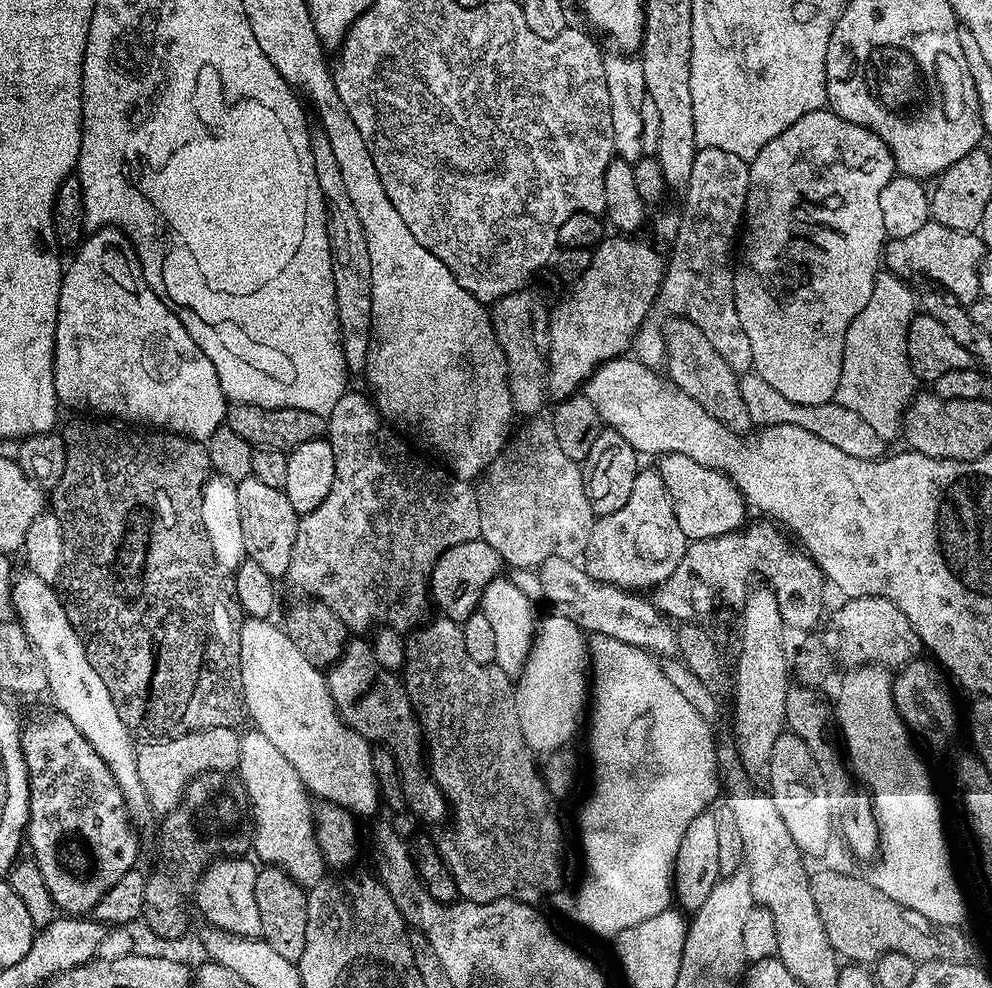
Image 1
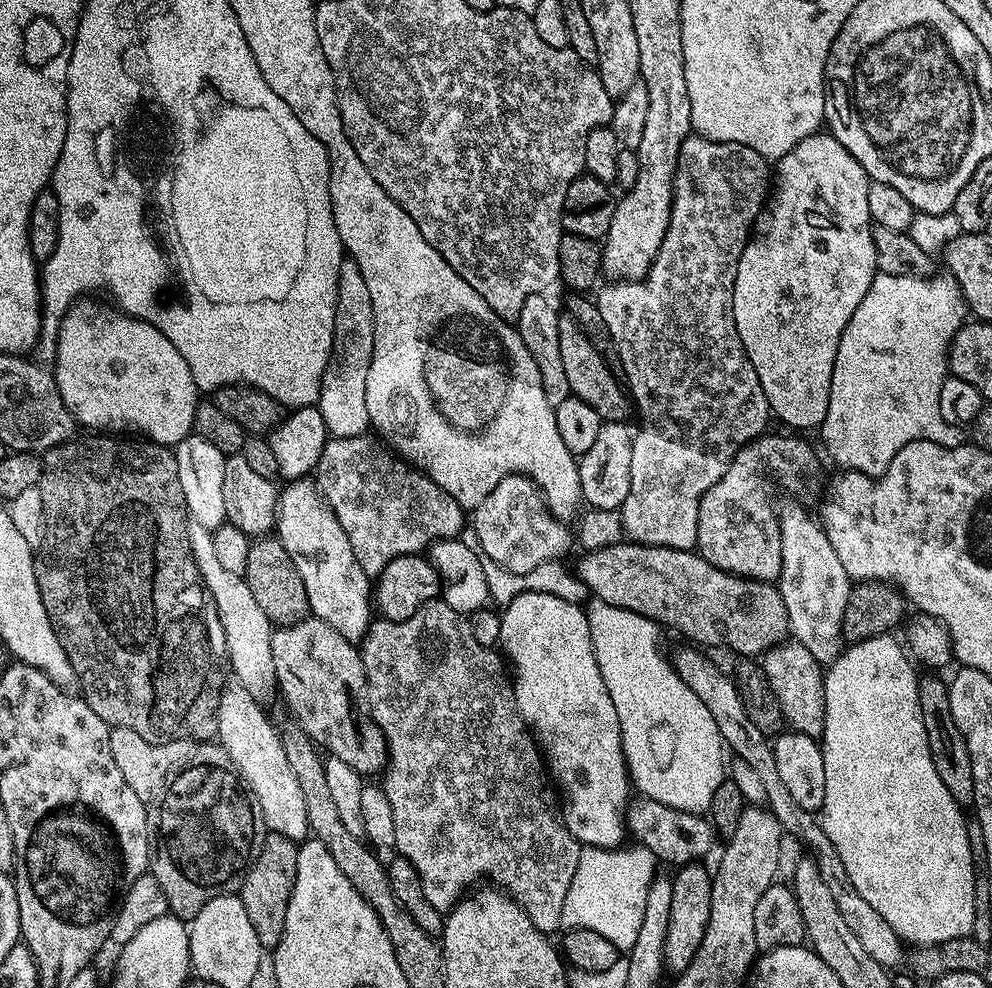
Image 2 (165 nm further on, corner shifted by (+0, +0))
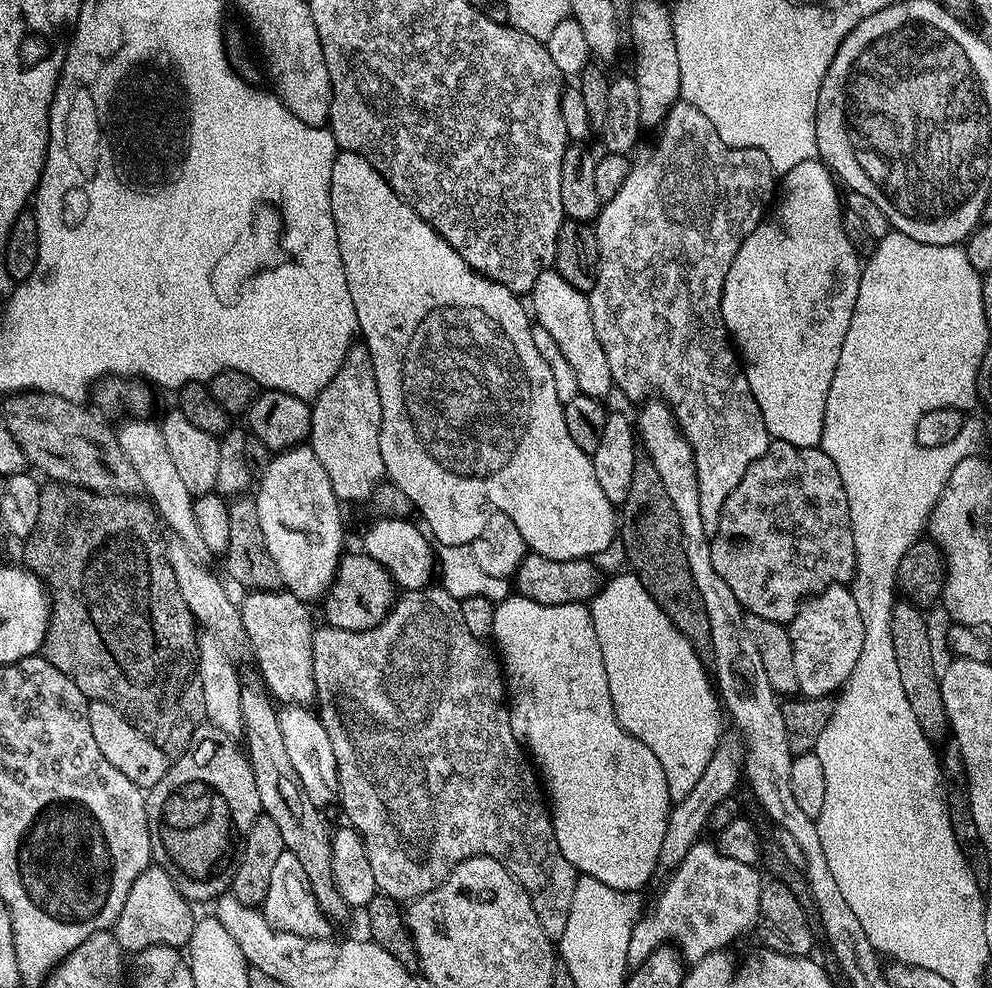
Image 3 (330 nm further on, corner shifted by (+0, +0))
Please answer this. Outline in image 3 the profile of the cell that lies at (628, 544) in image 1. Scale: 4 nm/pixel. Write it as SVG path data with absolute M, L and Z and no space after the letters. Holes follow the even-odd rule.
M677 102L675 106L668 109L668 117L660 125L658 135L660 137L656 140L656 148L642 153L637 160L631 161L626 182L622 182L622 190L618 190L618 194L614 194L614 198L610 198L601 207L600 214L594 221L600 265L594 290L587 293L590 314L594 322L594 334L598 334L598 342L602 342L602 350L606 350L606 362L610 362L612 382L617 389L621 388L630 399L637 399L636 401L649 394L655 394L672 409L673 414L676 415L676 424L696 456L697 474L702 478L713 476L716 480L729 479L728 481L735 482L742 478L742 474L746 474L746 470L755 460L762 458L762 454L769 446L770 437L766 430L766 422L762 418L760 404L750 390L750 382L744 373L742 361L735 347L730 343L724 319L720 316L720 303L726 274L730 270L730 262L736 260L742 242L760 225L760 221L765 219L773 203L772 191L775 188L777 191L778 188L778 176L772 171L770 158L766 158L762 150L726 146L726 142L718 138L718 130L714 130L710 118L706 118L706 114L698 110L698 106Z

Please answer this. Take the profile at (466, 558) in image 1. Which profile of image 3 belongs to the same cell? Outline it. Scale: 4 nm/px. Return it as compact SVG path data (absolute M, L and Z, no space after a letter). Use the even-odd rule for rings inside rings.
M360 550L351 552L341 556L336 577L322 597L323 623L329 628L361 632L378 626L388 617L388 611L398 599L398 589L392 575L381 564L374 562L374 558L365 556Z

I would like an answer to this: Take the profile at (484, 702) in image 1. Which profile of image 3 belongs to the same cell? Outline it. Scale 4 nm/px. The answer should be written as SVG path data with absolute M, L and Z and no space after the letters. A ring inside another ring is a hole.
M429 586L413 592L405 591L388 611L388 617L370 630L355 632L320 626L313 631L314 704L322 726L326 726L326 734L330 734L330 742L334 745L334 762L338 762L340 804L352 823L351 827L364 840L366 858L370 858L370 870L374 870L374 882L383 895L394 898L397 902L417 900L422 894L437 888L466 858L489 856L502 862L502 866L506 866L506 870L510 870L513 878L524 887L526 894L530 894L530 902L534 906L534 914L538 914L538 922L542 922L542 930L546 930L553 942L558 942L562 938L562 930L566 930L566 918L570 918L570 902L574 902L574 886L578 873L574 866L570 866L570 862L566 862L562 850L558 850L550 805L542 791L537 769L530 763L520 739L510 726L510 704L506 699L506 677L501 661L497 653L491 647L488 649L488 646L485 641L470 634L470 629L462 619L460 601L444 587Z

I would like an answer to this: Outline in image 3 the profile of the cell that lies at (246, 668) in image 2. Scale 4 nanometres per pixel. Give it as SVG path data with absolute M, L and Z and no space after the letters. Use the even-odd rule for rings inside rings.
M132 419L136 420L128 420L116 428L116 437L118 446L122 446L122 454L126 454L126 459L133 464L134 470L138 470L142 478L143 495L156 509L159 519L166 525L169 533L172 531L177 539L183 540L193 550L203 549L204 543L198 534L198 518L194 518L194 497L190 490L186 490L182 477L178 475L174 458L166 447L166 437L162 434L159 423L155 419Z

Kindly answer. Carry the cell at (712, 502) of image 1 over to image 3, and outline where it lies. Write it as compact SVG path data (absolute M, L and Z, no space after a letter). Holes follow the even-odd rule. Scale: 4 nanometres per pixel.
M773 439L762 454L762 458L755 460L746 470L746 474L742 474L742 478L735 481L731 487L725 505L721 508L717 532L710 538L712 542L710 559L714 562L714 570L718 570L718 574L722 574L722 582L726 582L726 586L730 586L730 590L734 590L734 598L738 598L745 613L788 626L798 614L800 605L813 594L830 587L831 584L847 585L851 581L852 576L856 573L856 551L854 550L854 534L850 522L848 499L846 490L842 486L842 478L838 474L838 466L834 466L834 462L830 462L830 458L824 453L823 448L819 446L799 448L790 446L790 442Z

